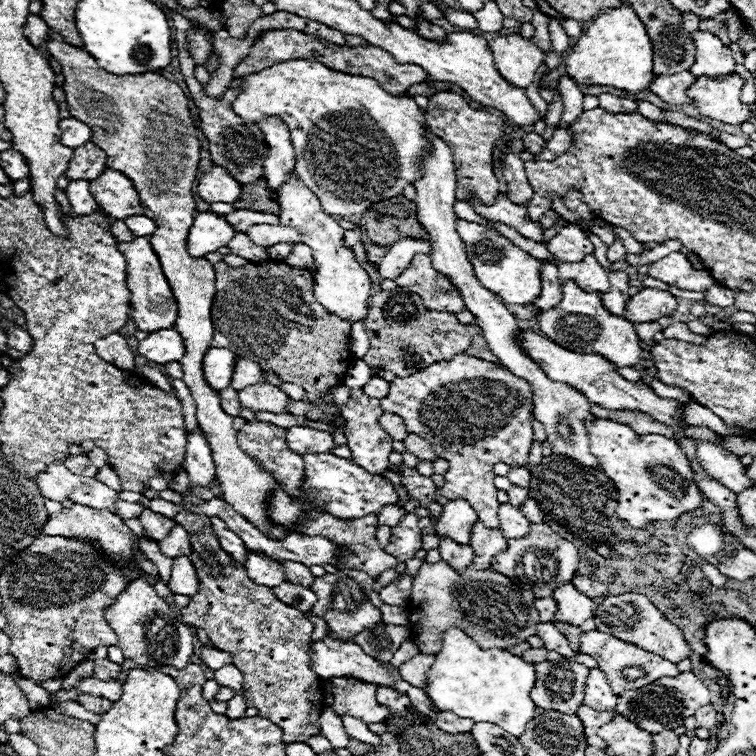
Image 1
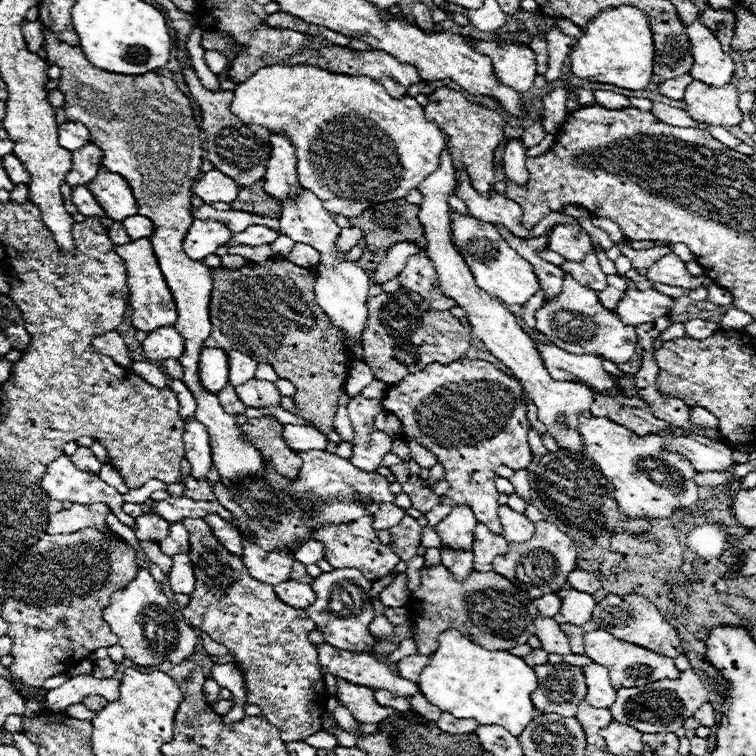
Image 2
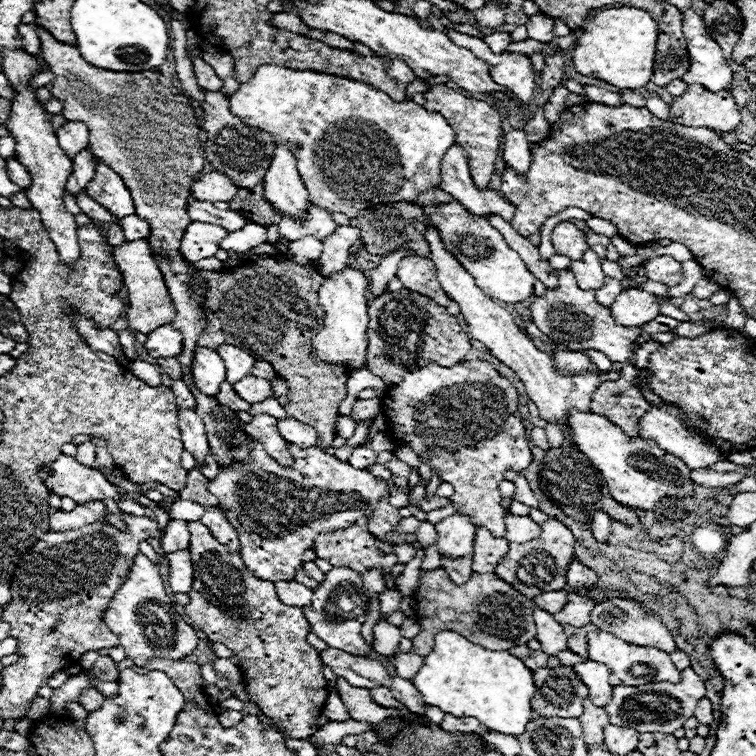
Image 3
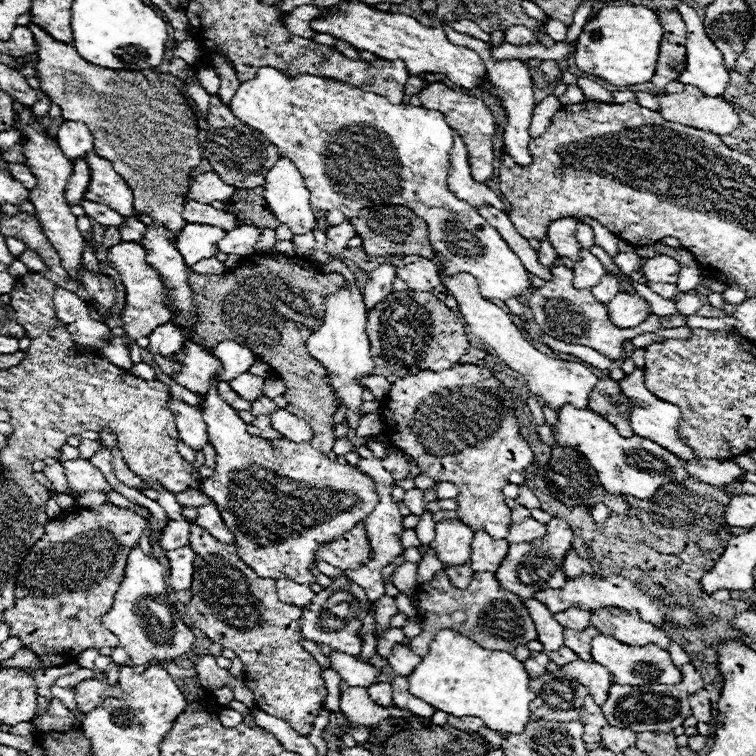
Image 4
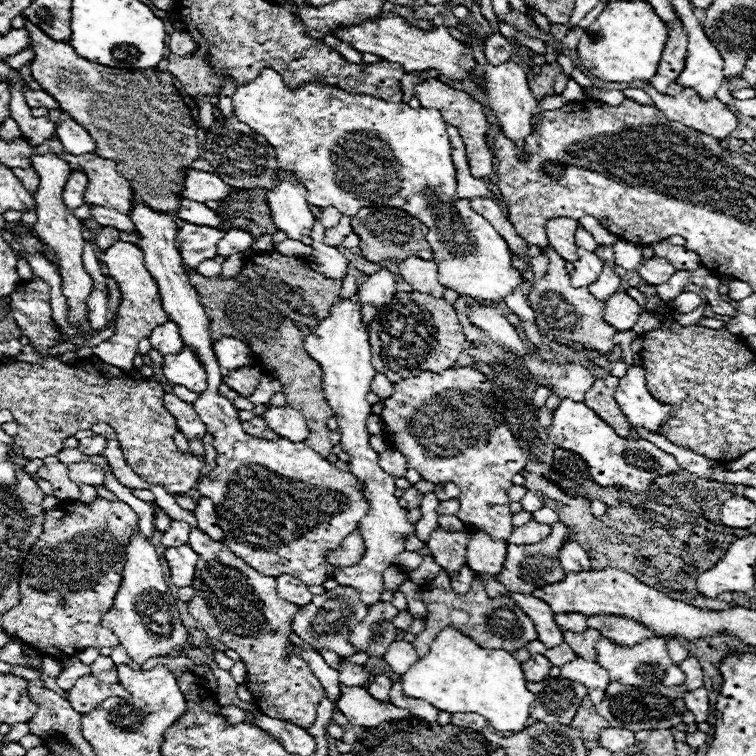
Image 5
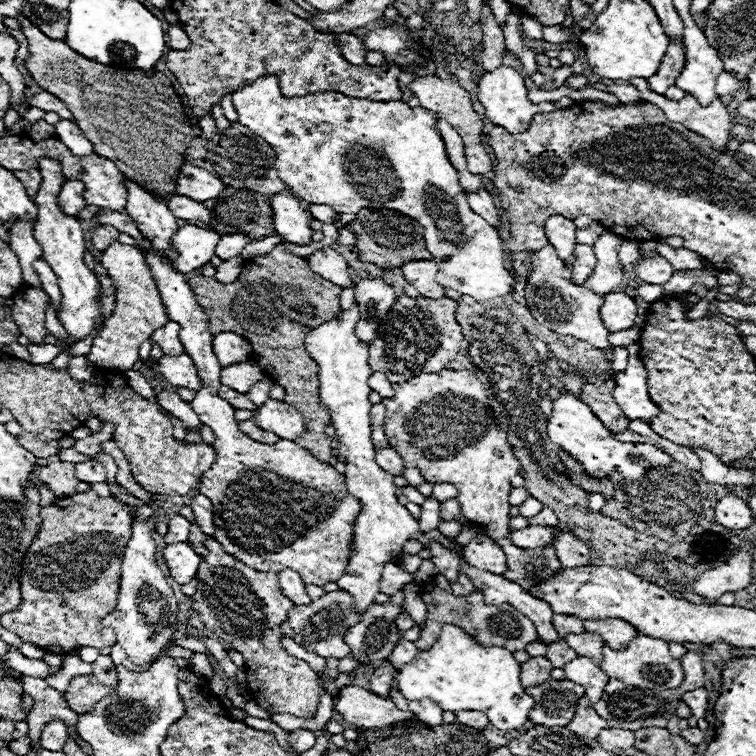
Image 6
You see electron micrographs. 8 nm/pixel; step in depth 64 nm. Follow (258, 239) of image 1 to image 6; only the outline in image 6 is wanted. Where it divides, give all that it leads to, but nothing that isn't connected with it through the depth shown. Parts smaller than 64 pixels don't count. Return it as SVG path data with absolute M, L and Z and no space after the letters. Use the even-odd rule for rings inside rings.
M228 234L228 236L222 236L220 242L218 242L218 246L216 246L216 256L222 258L222 260L230 260L230 258L238 256L248 242L250 240L244 234Z

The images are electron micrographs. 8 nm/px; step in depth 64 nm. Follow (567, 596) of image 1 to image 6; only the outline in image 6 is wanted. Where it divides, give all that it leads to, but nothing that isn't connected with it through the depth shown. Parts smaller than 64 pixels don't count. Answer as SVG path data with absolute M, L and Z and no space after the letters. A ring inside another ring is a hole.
M554 614L552 620L554 620L554 628L556 628L560 640L564 640L568 634L582 634L584 632L584 620L578 616Z

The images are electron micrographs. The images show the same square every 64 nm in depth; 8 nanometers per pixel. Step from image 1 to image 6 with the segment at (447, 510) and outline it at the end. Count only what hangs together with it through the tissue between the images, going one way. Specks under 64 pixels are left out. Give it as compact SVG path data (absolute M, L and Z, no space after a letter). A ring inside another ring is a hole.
M430 542L430 552L432 552L432 562L436 566L436 574L444 576L448 582L454 582L460 574L456 552L446 550L444 546L440 546L436 542Z

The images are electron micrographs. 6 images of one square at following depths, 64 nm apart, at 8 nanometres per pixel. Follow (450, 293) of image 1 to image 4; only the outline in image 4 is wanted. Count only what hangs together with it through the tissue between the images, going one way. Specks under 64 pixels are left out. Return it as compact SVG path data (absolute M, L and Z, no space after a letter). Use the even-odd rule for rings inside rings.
M404 256L396 266L396 276L402 278L410 290L430 292L438 300L446 300L446 288L440 280L438 266L434 260L426 260L420 256Z

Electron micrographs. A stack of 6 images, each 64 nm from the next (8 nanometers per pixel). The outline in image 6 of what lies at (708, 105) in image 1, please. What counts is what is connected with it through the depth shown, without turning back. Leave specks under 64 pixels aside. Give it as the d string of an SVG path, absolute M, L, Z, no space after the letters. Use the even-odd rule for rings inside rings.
M630 80L630 84L638 88L640 98L644 102L650 102L662 108L666 118L690 128L692 132L698 132L698 136L704 136L706 140L710 140L710 146L714 150L726 148L730 140L730 130L732 130L732 118L720 100L714 100L708 108L702 108L696 102L696 98L690 94L686 94L680 102L674 102L674 100L668 100L666 96L652 92L646 80Z

